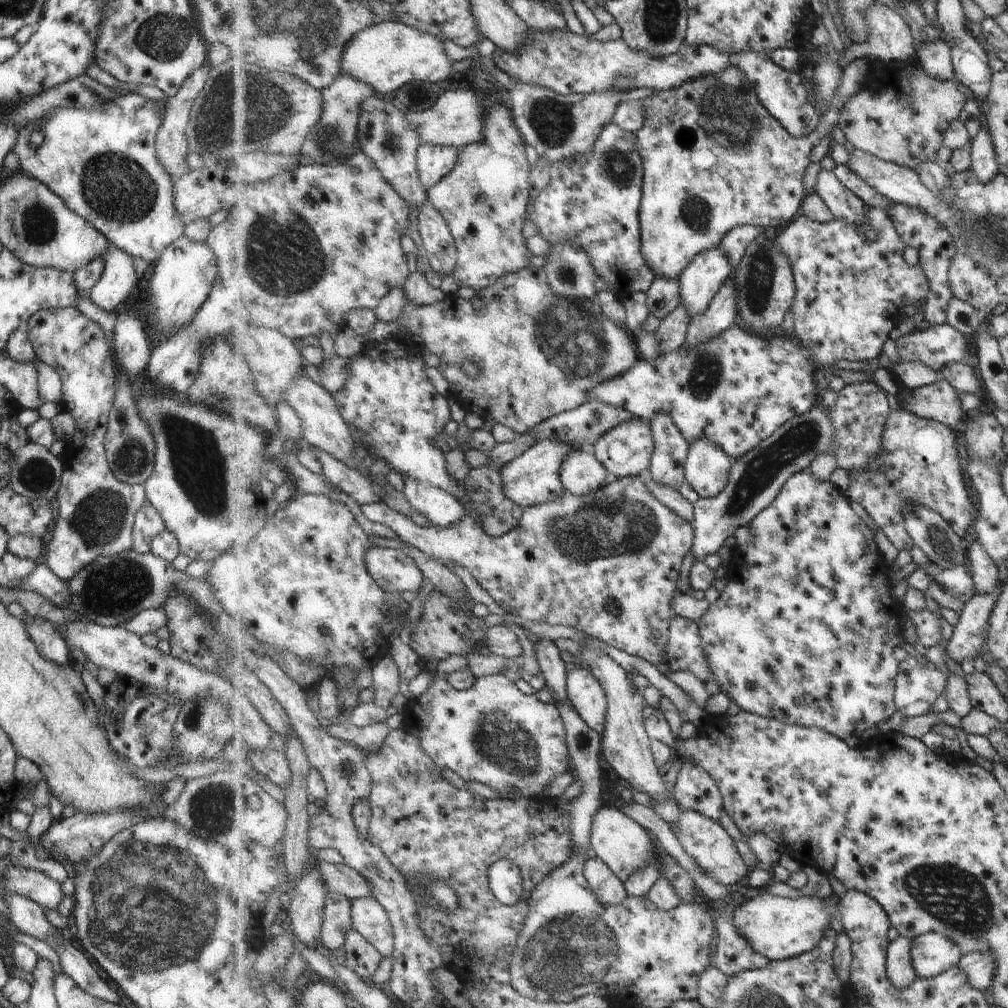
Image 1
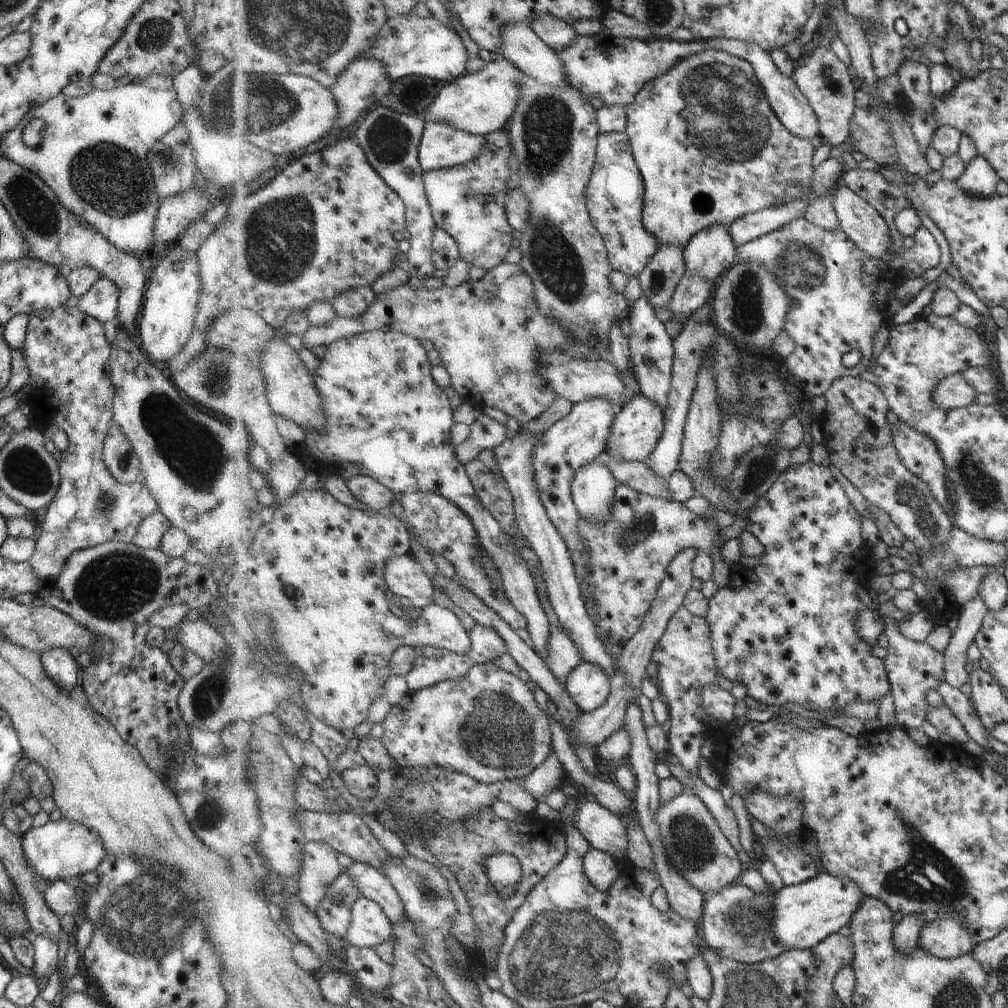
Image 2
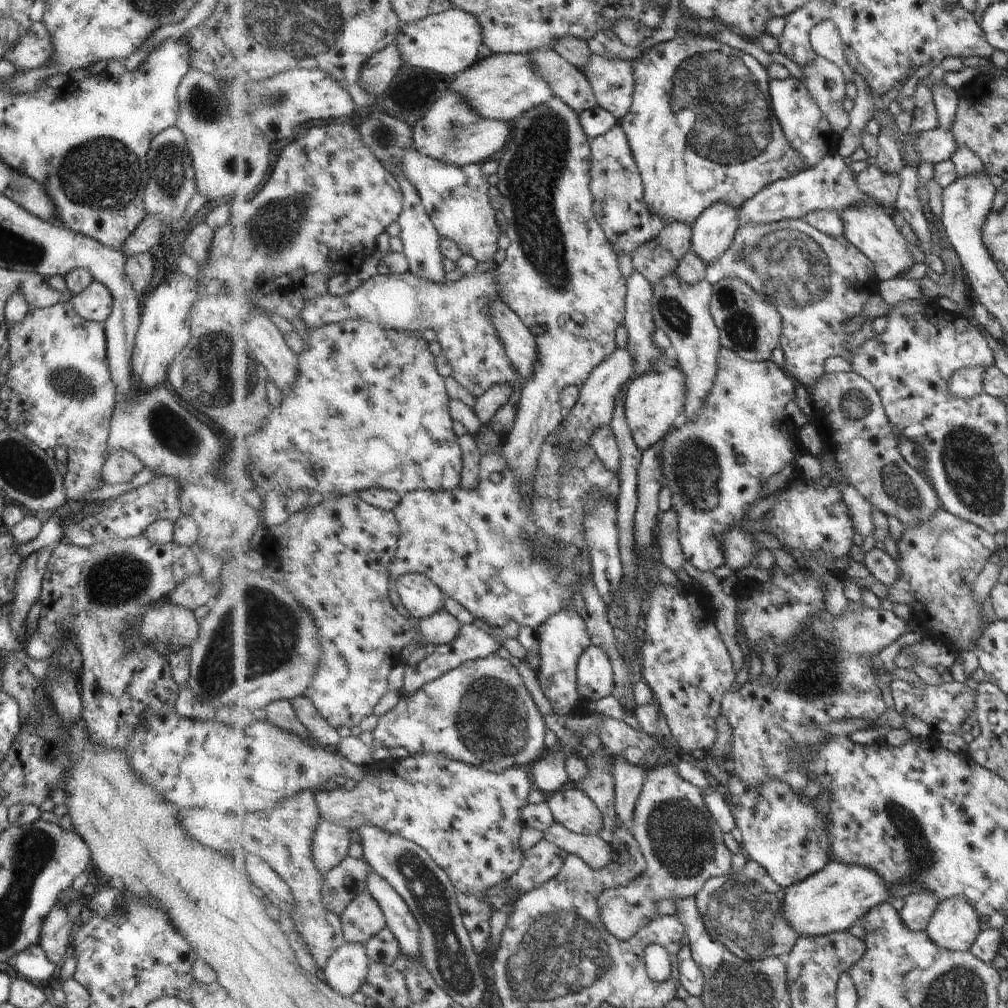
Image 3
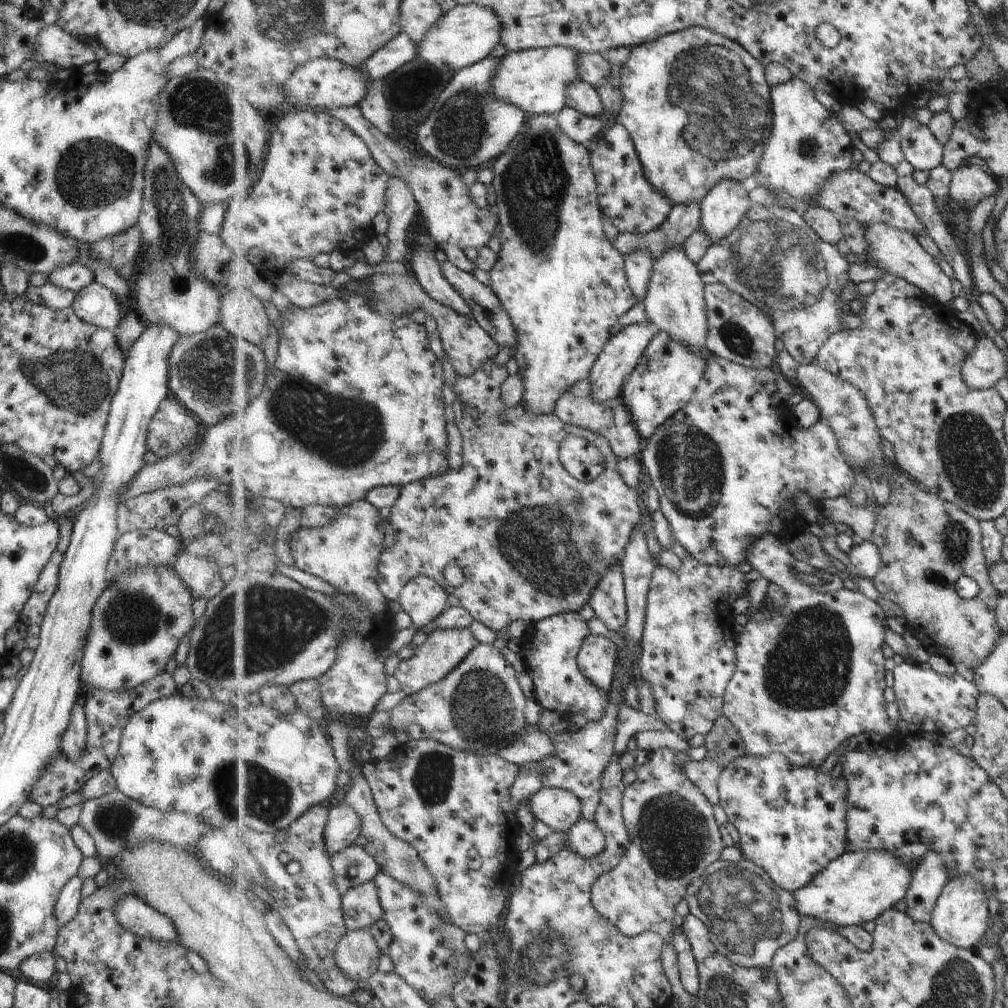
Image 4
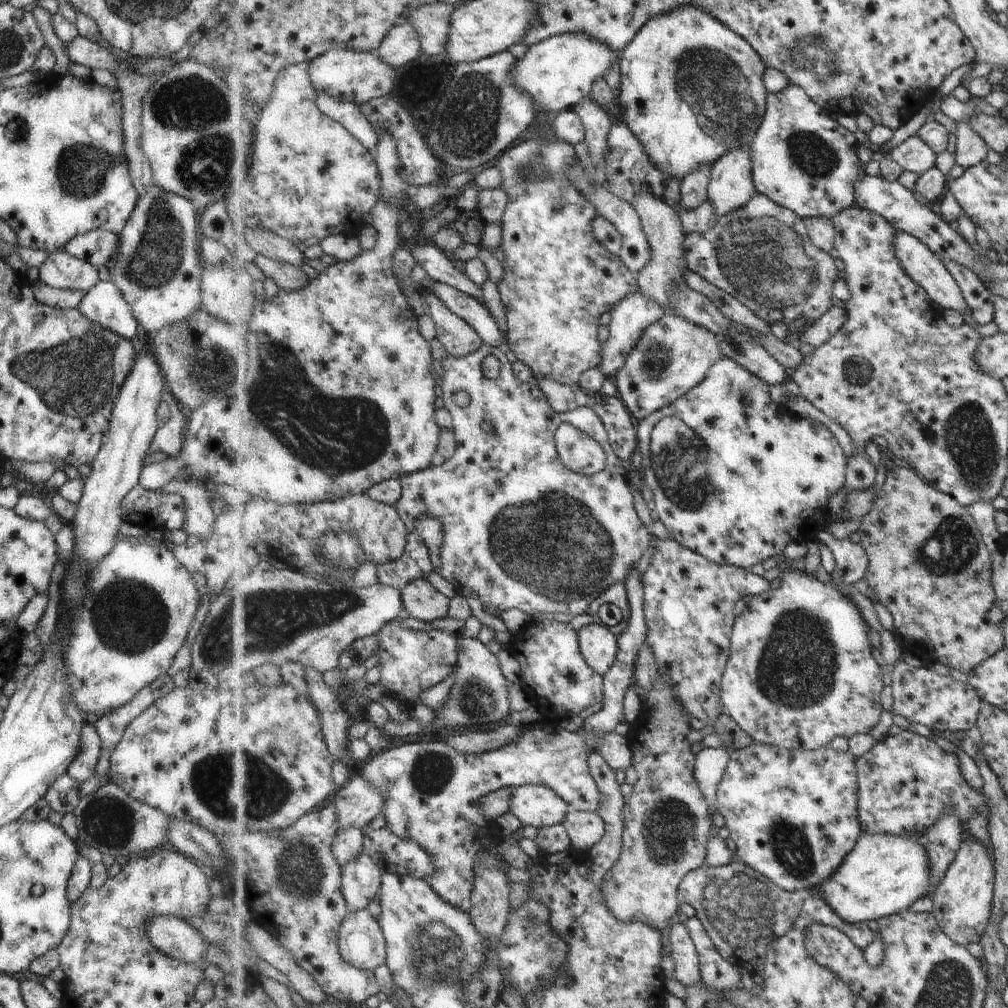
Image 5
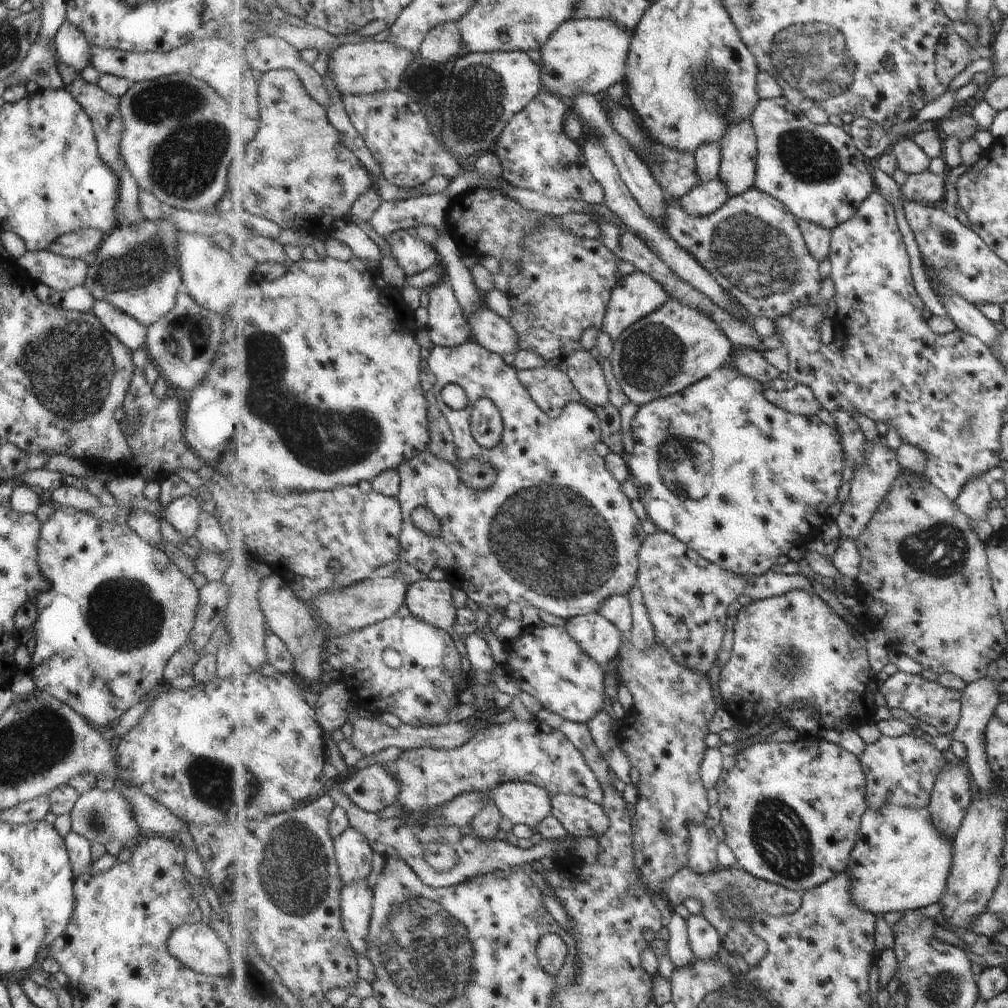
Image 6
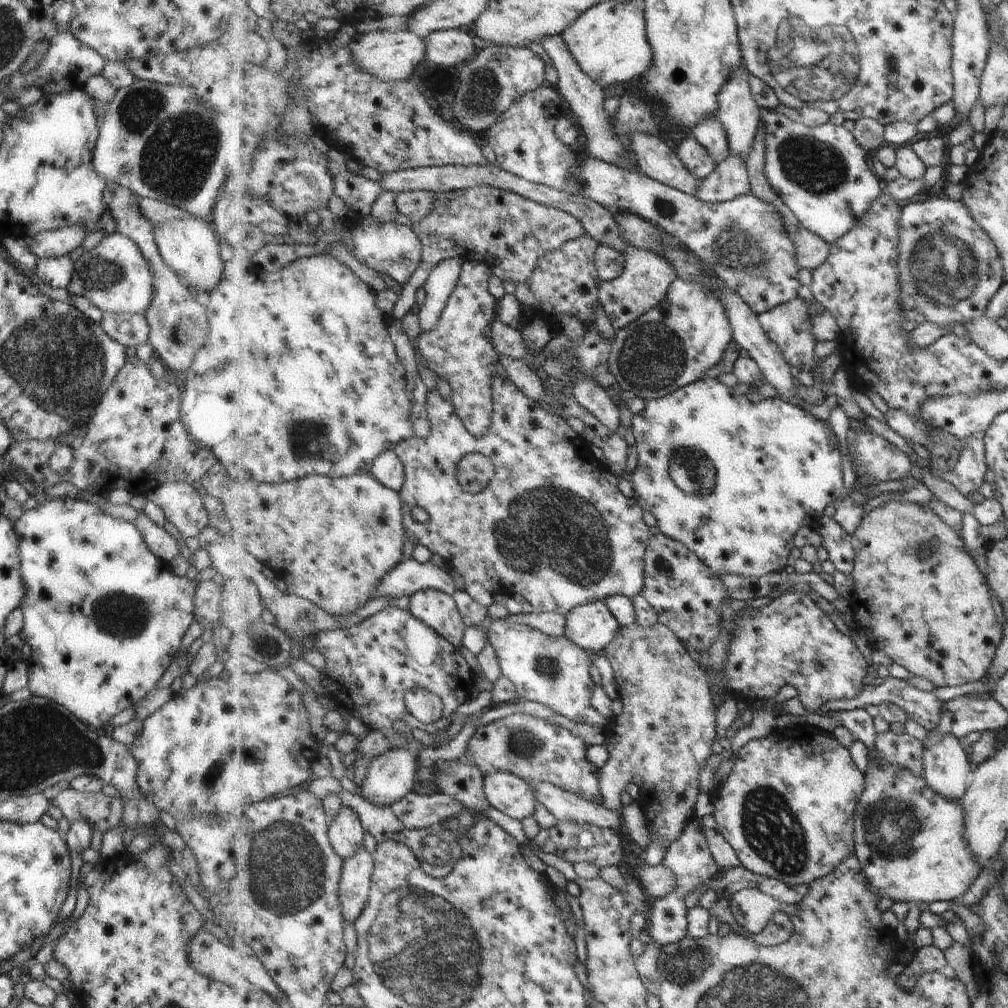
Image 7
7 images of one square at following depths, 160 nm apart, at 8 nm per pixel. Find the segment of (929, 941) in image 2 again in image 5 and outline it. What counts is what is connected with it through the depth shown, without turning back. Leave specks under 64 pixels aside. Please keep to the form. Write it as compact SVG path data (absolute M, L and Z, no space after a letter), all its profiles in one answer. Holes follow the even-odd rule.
M972 835L967 842L963 839L953 864L949 866L945 878L930 899L931 911L940 923L941 930L948 934L953 942L963 946L981 942L993 914L996 866L987 851L989 848L985 849Z

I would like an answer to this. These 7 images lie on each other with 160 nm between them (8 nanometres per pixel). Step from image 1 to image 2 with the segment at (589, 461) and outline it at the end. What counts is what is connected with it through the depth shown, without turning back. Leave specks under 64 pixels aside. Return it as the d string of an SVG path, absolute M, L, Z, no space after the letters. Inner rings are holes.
M600 457L585 464L577 472L572 487L572 496L581 518L597 524L597 528L603 526L615 508L619 486L609 466Z

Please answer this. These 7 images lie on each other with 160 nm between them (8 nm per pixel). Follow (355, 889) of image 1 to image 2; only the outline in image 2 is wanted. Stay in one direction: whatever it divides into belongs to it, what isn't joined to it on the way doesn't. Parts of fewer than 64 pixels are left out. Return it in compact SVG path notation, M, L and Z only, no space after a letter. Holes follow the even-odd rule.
M354 862L346 870L351 874L362 897L377 902L392 924L397 924L407 918L404 902L385 874L379 872L377 868L373 868L371 864L359 862Z

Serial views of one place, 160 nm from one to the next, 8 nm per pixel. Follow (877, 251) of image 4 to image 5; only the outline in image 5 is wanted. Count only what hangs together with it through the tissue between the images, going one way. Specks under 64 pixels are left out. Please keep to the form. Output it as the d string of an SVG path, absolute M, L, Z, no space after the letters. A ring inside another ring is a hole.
M897 231L895 254L899 256L897 260L900 260L903 270L909 274L921 288L924 288L929 293L929 296L933 298L935 304L937 304L942 311L955 310L955 312L961 312L963 318L965 318L965 324L971 326L971 328L979 325L979 322L973 317L971 308L967 305L957 280L949 273L949 270L944 266L942 260L936 254L933 254L933 251L929 250L926 244L923 244L918 238L911 236L911 234L907 234L907 232Z

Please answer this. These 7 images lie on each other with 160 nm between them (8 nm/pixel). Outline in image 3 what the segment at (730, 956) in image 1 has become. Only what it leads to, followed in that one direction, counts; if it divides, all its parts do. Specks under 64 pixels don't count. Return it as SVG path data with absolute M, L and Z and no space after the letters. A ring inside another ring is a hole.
M749 858L746 864L746 869L742 875L735 875L733 873L729 873L728 875L723 875L722 877L713 877L707 881L707 884L703 889L700 890L699 894L697 894L698 907L700 908L701 914L703 918L707 921L707 928L711 936L715 941L723 944L732 954L736 954L739 958L742 958L746 961L760 961L769 957L782 957L785 958L790 954L793 950L793 947L797 944L798 941L798 932L788 923L786 918L784 917L784 902L786 899L785 888L782 887L779 883L775 882L773 878L771 878L768 870L761 866L761 863L754 861Z

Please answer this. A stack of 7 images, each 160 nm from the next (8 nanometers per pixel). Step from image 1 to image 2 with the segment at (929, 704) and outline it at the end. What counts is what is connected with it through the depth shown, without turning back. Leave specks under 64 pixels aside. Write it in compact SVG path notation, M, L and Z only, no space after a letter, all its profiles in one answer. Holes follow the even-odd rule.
M881 614L886 632L885 635L890 642L888 655L885 658L887 676L892 686L891 695L896 707L896 722L905 730L923 730L923 722L927 719L927 692L941 686L946 682L945 660L946 652L934 650L926 643L917 643L908 640L897 630L894 618Z

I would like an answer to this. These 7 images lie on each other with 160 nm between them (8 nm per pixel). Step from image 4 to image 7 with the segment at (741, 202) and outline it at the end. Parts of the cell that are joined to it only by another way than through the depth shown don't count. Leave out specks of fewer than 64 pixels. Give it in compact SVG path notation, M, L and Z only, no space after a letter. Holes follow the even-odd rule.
M745 63L741 64L729 78L729 82L725 86L721 86L719 94L719 120L723 124L723 128L729 134L729 146L731 146L731 154L737 154L741 158L748 160L749 152L753 148L757 130L761 126L760 107L753 99L752 87L749 85L751 72L746 69Z

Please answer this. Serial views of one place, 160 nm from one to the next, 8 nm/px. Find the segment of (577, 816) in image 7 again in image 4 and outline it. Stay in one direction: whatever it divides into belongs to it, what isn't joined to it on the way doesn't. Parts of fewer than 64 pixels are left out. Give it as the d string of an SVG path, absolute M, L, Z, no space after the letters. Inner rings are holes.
M584 816L565 833L563 846L586 859L599 857L607 846L604 831L597 822L589 822Z

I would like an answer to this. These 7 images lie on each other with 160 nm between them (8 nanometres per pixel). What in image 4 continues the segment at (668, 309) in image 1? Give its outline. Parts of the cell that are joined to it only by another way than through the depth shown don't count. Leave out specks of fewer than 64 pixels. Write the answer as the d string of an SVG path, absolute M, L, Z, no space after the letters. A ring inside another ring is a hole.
M698 203L677 205L672 208L666 222L650 234L620 233L612 242L624 256L636 251L650 251L655 262L665 251L682 247L687 239L700 230L702 212Z

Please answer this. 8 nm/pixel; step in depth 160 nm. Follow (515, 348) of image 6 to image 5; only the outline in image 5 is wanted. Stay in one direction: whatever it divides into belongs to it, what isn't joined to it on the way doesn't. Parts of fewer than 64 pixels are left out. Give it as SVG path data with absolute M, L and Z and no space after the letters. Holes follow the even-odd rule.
M433 279L431 292L437 298L441 298L445 302L445 306L448 306L449 310L452 310L459 318L465 319L465 322L474 326L485 345L505 347L506 334L501 332L491 311L482 302L458 288L435 279Z

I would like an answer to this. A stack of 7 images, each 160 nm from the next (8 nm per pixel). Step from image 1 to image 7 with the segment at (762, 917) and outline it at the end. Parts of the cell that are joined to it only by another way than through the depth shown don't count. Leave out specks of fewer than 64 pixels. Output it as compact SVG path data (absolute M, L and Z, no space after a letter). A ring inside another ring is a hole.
M864 709L853 711L829 710L826 716L836 722L853 735L853 738L863 742L870 754L870 762L865 775L865 790L862 791L859 806L855 810L853 838L855 838L855 856L859 858L869 884L873 886L875 894L881 898L889 898L894 902L931 904L937 901L957 900L963 896L984 867L977 862L969 850L969 842L965 840L965 810L962 799L947 800L933 792L929 782L924 776L915 776L901 766L883 766L879 758L875 758L875 746L878 732L875 728L874 718Z

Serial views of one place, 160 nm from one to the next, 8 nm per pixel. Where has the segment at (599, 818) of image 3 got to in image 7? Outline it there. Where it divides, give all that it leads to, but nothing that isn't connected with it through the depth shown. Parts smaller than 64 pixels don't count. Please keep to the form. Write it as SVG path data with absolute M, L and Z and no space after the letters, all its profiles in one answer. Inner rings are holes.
M511 772L485 774L483 792L491 807L518 821L533 817L537 810L538 800L531 784Z

